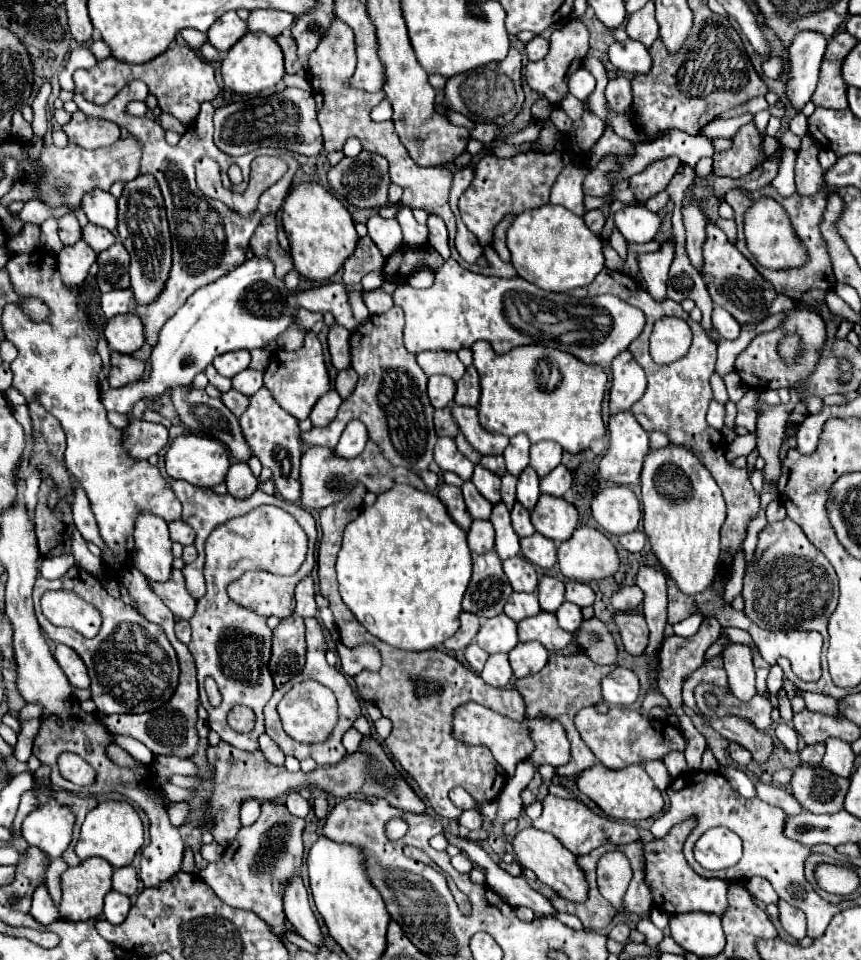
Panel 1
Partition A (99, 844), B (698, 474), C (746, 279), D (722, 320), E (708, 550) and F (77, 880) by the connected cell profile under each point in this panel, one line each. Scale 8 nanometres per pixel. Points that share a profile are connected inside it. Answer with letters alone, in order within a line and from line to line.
A
B E
C
D
F

